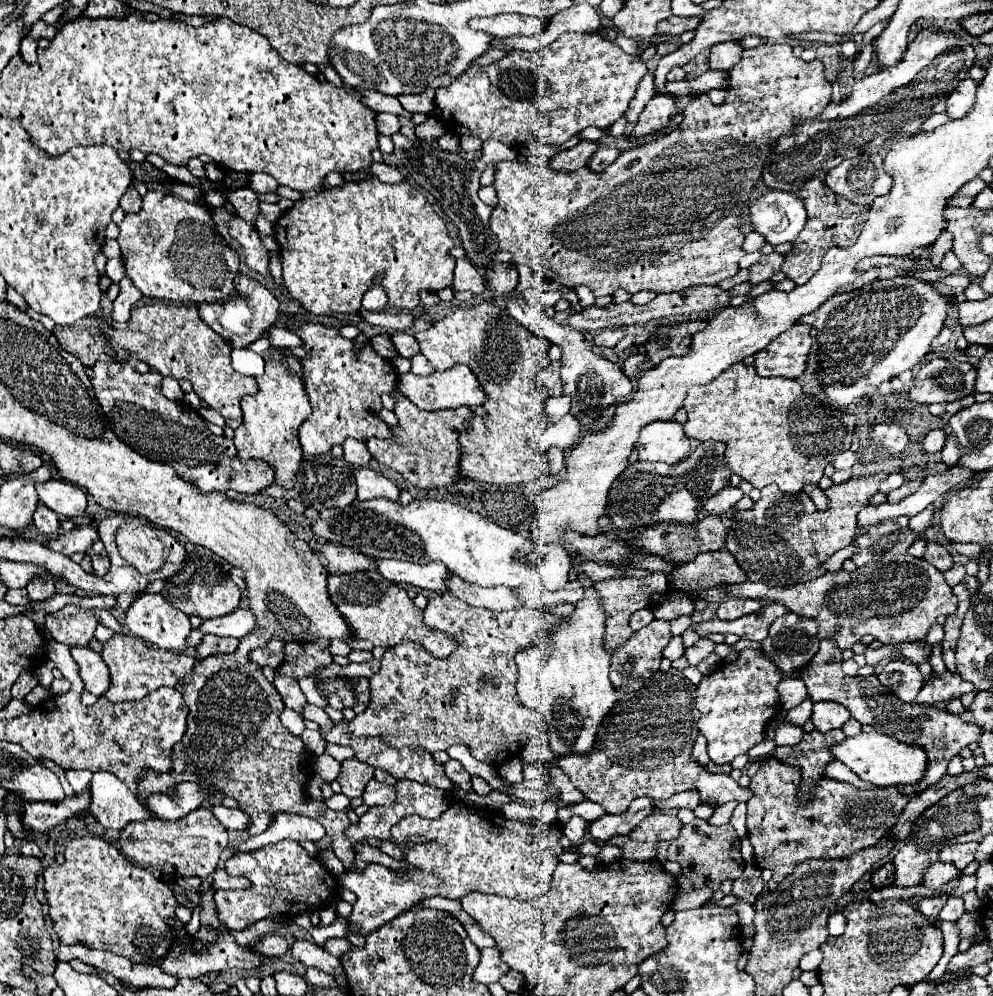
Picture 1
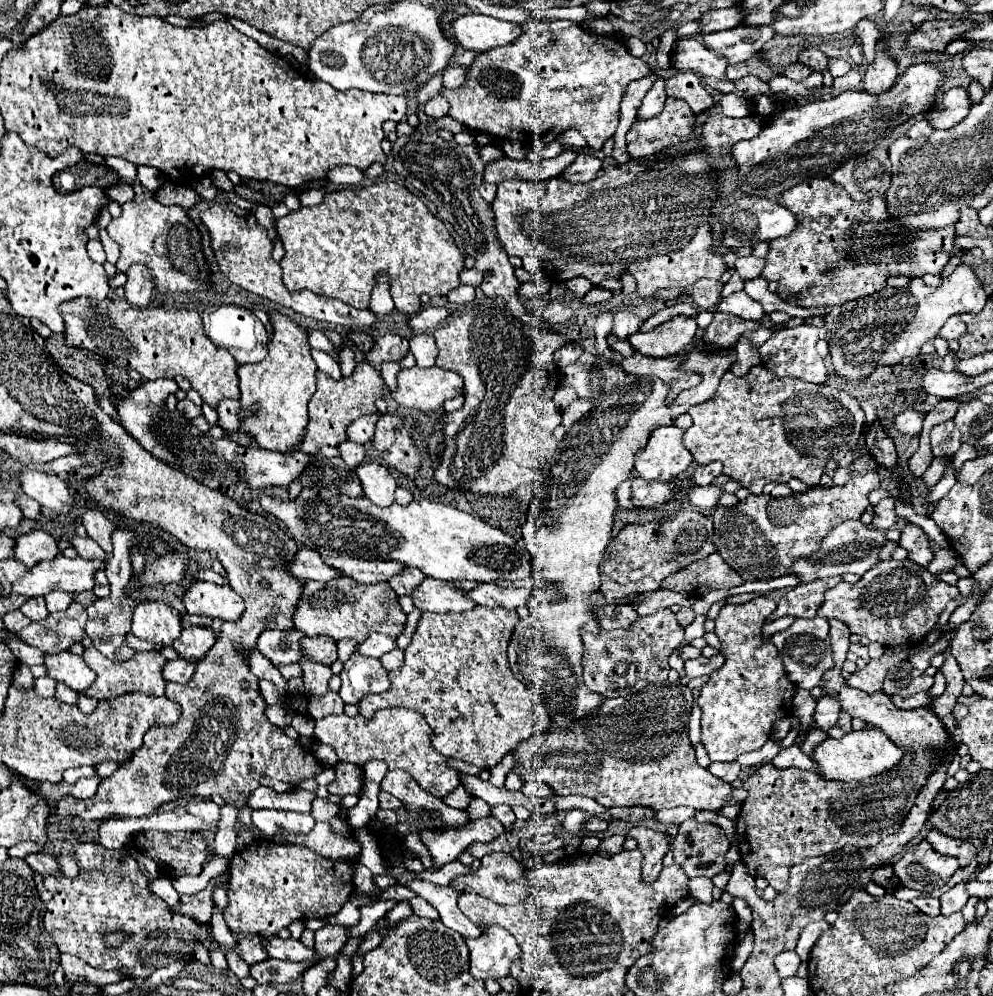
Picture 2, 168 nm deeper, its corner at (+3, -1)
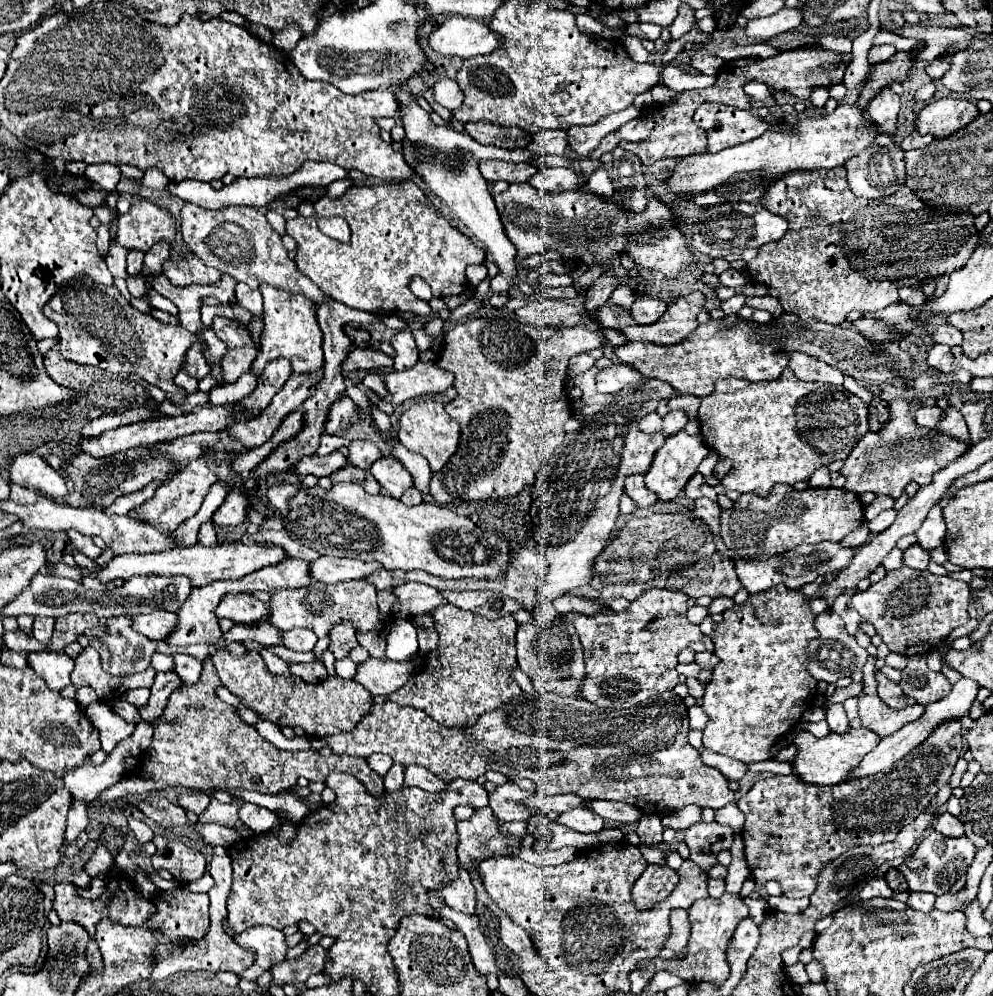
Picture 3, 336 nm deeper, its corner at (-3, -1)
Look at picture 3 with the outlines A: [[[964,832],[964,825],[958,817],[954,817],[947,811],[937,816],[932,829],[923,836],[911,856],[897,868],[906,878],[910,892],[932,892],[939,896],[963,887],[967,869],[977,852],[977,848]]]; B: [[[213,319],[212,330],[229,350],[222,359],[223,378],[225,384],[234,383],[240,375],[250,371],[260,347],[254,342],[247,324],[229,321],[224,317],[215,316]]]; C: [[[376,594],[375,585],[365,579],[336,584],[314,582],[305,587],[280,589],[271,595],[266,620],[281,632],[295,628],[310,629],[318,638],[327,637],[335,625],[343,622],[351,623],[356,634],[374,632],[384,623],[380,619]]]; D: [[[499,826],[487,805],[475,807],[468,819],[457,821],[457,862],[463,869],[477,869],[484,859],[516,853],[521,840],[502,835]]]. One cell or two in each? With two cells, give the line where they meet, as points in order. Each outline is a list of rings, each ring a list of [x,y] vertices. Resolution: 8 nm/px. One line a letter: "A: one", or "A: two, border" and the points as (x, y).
A: two, border (932, 829), (952, 838), (964, 836)
B: one
C: one
D: one

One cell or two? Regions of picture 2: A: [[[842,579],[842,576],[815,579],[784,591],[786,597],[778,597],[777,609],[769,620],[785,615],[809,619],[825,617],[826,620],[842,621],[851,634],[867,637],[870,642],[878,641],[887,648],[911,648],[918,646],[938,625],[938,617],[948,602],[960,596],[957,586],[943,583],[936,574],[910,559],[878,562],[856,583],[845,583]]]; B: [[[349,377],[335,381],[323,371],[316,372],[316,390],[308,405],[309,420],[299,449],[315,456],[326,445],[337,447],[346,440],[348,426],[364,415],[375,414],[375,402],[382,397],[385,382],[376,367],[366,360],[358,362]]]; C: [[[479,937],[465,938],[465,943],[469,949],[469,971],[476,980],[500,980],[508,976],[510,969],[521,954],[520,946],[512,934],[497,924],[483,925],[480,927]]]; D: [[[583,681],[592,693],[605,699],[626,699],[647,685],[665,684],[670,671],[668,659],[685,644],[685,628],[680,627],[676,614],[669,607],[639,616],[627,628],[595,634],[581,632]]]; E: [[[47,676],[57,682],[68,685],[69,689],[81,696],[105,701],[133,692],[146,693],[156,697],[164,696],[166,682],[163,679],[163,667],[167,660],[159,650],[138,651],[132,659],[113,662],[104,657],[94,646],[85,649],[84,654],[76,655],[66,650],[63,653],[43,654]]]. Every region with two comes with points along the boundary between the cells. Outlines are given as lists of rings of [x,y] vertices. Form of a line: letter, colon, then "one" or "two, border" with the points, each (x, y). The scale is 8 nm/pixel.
A: two, border (842, 581), (824, 594), (823, 601), (817, 610), (817, 615)
B: one
C: one
D: one
E: two, border (81, 655), (82, 660), (95, 674), (95, 678), (80, 694)

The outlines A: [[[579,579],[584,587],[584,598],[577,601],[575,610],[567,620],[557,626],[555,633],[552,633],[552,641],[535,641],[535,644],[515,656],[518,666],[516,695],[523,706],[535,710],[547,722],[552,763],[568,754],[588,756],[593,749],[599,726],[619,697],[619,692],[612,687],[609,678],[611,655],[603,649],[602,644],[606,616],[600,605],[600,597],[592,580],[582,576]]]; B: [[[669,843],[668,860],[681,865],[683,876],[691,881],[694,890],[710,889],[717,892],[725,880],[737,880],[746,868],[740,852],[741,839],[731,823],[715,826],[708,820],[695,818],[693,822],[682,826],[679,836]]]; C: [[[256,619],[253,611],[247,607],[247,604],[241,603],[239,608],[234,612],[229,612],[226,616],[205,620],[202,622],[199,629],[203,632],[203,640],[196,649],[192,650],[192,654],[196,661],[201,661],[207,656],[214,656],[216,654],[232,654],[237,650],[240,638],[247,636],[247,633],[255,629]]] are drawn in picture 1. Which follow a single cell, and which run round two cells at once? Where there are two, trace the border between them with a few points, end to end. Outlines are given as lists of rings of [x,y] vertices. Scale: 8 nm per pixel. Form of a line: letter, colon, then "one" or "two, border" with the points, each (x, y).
A: one
B: one
C: two, border (204, 635), (211, 633), (239, 639)

